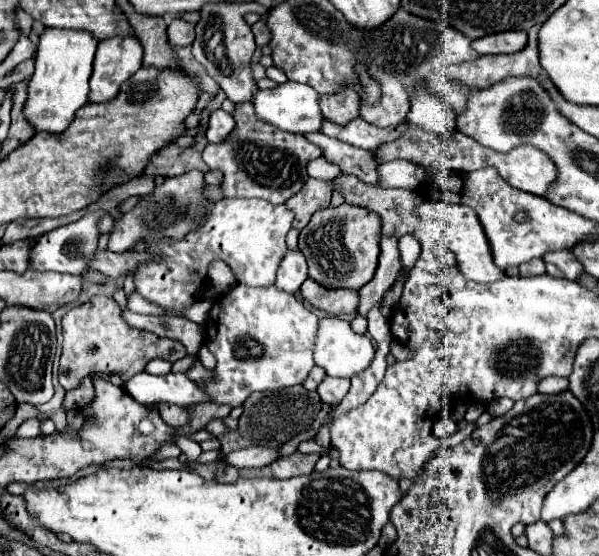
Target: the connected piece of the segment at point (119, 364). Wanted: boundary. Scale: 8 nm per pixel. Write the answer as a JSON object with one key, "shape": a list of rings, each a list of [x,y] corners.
{"shape":[[[93,297],[89,305],[73,307],[63,317],[63,355],[59,383],[65,391],[71,391],[77,389],[85,377],[107,379],[111,375],[119,375],[125,385],[133,375],[145,371],[145,365],[151,359],[169,359],[169,363],[175,363],[185,355],[185,347],[179,345],[179,341],[159,339],[153,333],[129,327],[121,317],[121,309],[115,299]]]}

